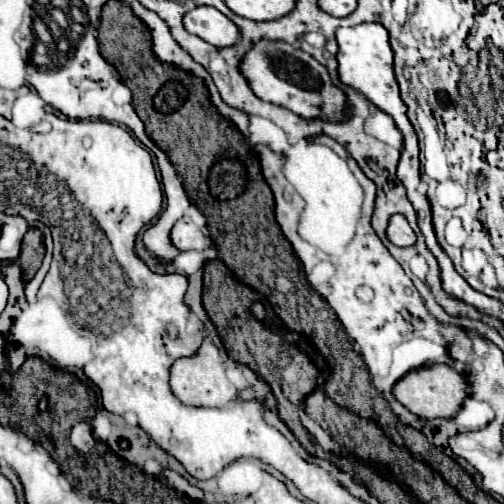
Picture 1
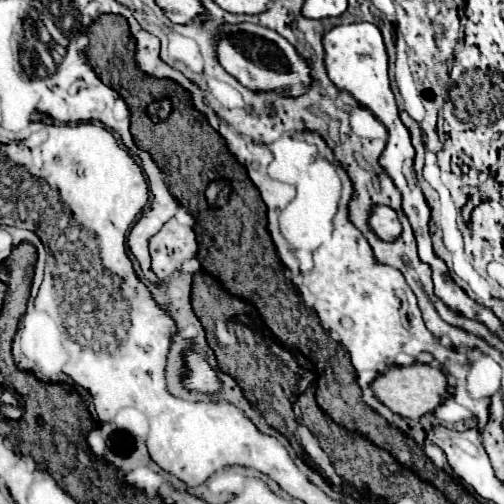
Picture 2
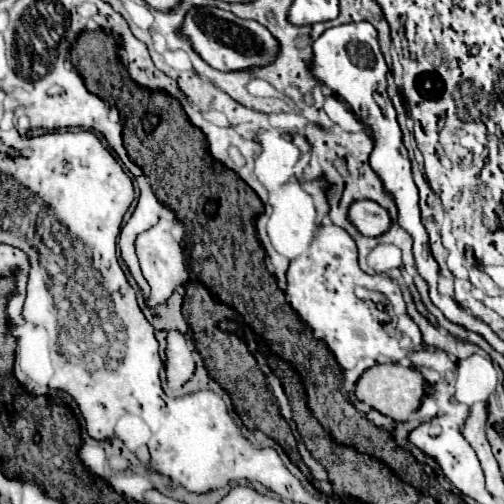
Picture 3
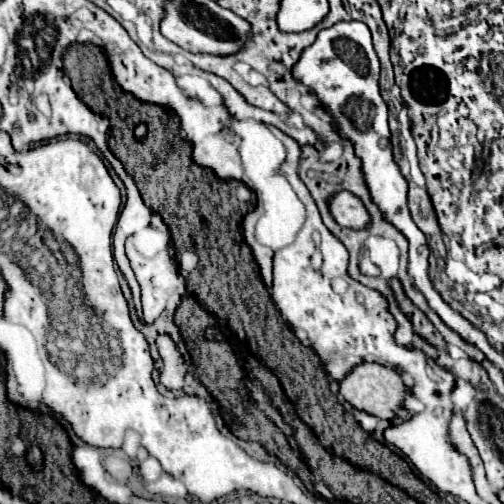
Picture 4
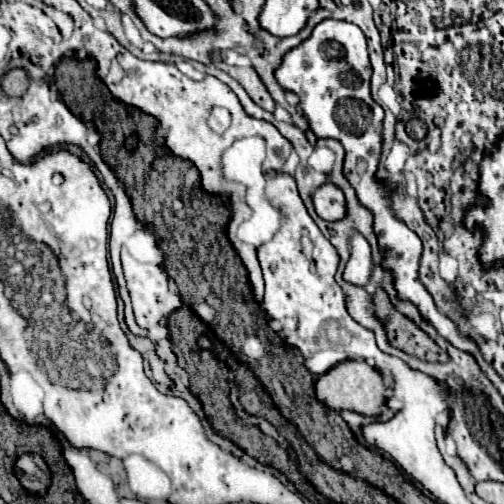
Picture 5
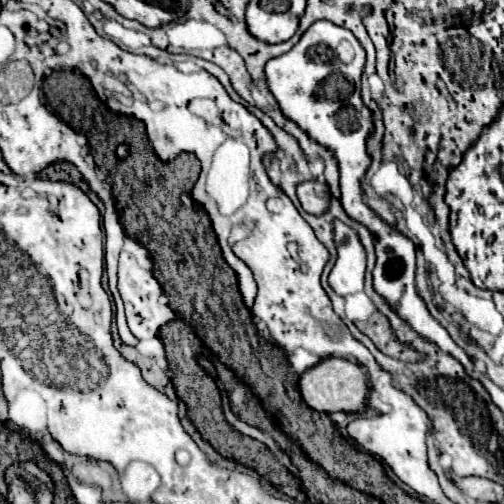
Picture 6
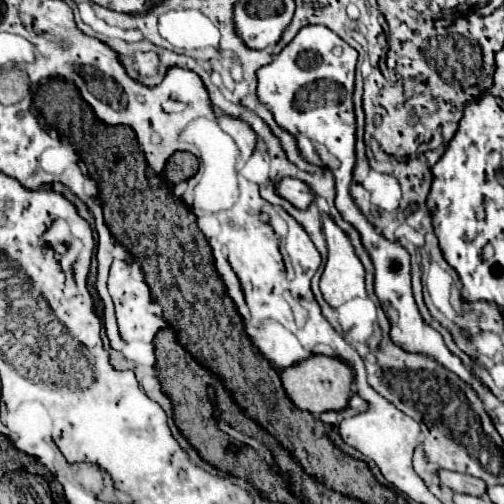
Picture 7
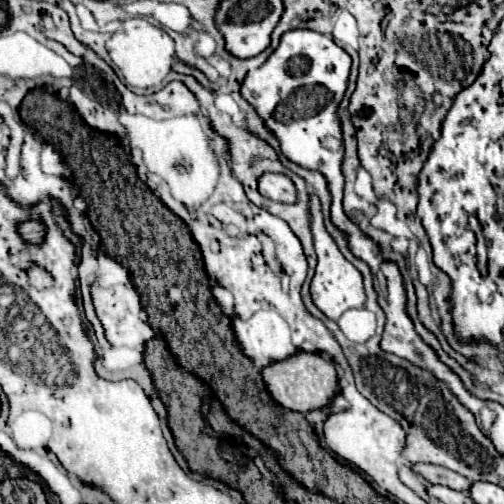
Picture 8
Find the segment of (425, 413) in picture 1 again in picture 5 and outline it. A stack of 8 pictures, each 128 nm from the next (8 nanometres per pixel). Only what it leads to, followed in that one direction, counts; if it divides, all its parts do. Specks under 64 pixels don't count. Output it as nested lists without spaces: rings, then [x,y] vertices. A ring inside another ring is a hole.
[[[344,360],[330,368],[326,374],[314,380],[316,398],[332,410],[352,410],[362,416],[378,416],[386,398],[384,398],[384,382],[376,368],[368,366],[366,362]]]

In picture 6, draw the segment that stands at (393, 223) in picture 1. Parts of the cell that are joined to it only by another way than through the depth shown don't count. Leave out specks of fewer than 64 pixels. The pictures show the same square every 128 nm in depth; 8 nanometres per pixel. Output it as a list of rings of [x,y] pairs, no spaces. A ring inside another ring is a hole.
[[[310,180],[310,182],[304,182],[304,184],[298,184],[296,186],[296,196],[302,204],[302,208],[308,212],[308,214],[322,214],[324,210],[328,210],[328,186],[324,182],[318,182],[318,180]]]

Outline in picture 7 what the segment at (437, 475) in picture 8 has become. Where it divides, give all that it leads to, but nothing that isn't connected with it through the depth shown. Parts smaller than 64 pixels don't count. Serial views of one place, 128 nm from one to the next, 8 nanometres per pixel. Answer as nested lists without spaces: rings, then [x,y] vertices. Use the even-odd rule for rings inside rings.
[[[438,470],[438,478],[442,486],[448,486],[454,492],[462,492],[470,496],[486,496],[486,484],[480,478],[458,474],[458,472],[448,472],[448,470]]]

